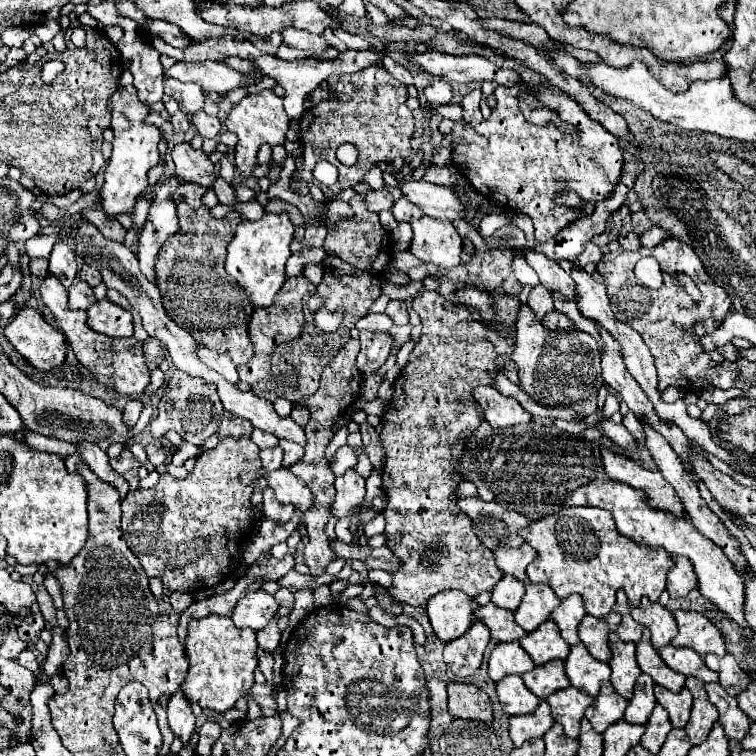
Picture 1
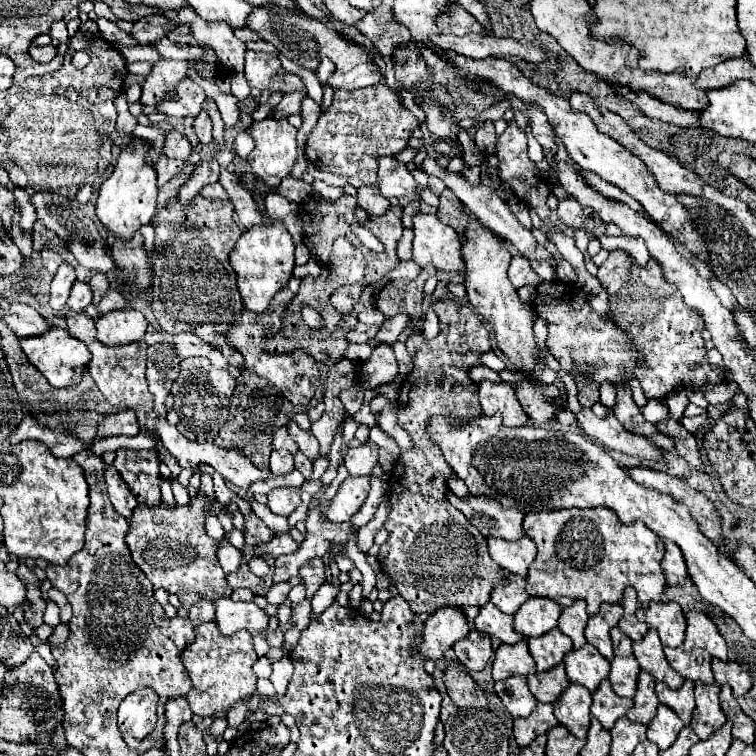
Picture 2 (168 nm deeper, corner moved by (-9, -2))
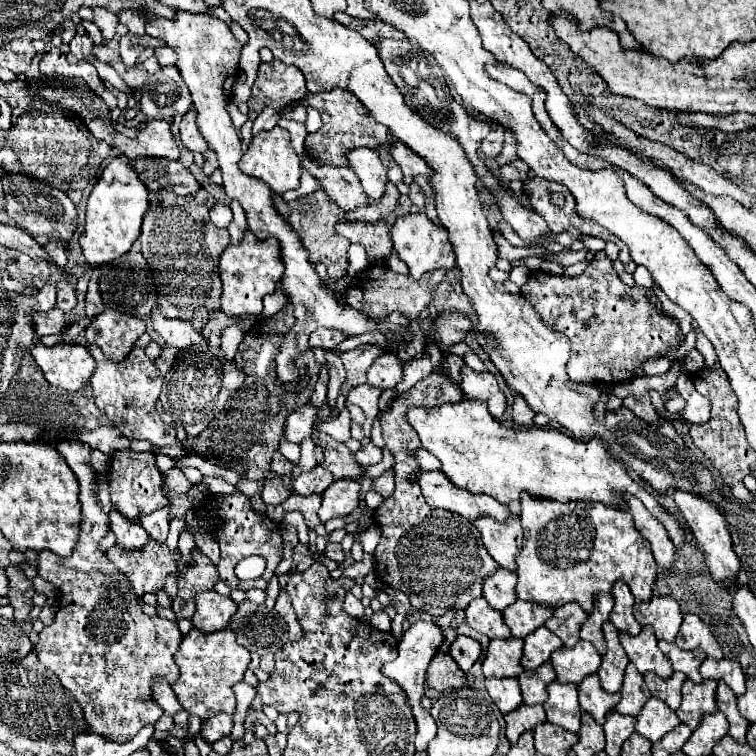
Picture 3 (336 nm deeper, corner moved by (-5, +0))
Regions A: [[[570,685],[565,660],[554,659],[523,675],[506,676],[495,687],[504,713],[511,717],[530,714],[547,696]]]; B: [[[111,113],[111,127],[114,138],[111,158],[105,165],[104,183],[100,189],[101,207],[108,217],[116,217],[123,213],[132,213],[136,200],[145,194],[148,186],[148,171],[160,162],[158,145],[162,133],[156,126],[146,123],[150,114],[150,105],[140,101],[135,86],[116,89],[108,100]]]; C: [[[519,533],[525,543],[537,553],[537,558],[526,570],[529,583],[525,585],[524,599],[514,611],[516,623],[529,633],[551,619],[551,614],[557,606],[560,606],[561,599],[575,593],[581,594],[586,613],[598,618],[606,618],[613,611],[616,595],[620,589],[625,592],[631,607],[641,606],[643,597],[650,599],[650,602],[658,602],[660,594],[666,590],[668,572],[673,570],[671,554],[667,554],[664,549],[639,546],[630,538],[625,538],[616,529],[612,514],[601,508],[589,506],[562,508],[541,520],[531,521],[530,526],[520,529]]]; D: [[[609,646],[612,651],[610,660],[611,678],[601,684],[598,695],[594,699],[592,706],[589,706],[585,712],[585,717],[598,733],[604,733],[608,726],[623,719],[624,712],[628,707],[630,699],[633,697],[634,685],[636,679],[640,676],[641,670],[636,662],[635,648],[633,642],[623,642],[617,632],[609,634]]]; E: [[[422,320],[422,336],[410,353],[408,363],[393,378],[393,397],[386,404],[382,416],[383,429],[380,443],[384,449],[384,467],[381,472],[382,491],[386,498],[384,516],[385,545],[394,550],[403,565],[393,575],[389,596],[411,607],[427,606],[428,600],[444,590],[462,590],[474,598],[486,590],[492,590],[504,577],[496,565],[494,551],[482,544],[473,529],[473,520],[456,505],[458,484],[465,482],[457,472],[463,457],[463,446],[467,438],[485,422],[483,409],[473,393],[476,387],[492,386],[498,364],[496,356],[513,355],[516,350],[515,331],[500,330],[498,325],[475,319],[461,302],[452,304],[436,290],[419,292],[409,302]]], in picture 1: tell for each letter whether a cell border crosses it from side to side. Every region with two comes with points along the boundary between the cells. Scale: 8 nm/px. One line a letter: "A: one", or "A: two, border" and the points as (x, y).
A: two, border (521, 675), (521, 680), (542, 701)
B: one
C: two, border (529, 583), (538, 582), (545, 584), (560, 599)
D: two, border (609, 681), (611, 686), (628, 701)
E: one

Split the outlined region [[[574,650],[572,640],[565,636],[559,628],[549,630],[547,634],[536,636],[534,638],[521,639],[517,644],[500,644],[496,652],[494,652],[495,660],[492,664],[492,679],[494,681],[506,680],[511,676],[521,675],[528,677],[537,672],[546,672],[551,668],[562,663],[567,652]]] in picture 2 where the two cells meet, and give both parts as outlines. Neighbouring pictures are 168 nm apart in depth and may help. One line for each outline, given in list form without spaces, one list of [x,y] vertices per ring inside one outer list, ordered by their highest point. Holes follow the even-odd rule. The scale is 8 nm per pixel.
[[[557,627],[549,630],[547,634],[528,638],[526,641],[537,672],[546,672],[554,668],[562,663],[567,652],[574,650],[572,640]]]
[[[526,639],[511,645],[502,643],[493,654],[495,656],[492,664],[494,681],[506,680],[515,675],[528,677],[537,673]]]

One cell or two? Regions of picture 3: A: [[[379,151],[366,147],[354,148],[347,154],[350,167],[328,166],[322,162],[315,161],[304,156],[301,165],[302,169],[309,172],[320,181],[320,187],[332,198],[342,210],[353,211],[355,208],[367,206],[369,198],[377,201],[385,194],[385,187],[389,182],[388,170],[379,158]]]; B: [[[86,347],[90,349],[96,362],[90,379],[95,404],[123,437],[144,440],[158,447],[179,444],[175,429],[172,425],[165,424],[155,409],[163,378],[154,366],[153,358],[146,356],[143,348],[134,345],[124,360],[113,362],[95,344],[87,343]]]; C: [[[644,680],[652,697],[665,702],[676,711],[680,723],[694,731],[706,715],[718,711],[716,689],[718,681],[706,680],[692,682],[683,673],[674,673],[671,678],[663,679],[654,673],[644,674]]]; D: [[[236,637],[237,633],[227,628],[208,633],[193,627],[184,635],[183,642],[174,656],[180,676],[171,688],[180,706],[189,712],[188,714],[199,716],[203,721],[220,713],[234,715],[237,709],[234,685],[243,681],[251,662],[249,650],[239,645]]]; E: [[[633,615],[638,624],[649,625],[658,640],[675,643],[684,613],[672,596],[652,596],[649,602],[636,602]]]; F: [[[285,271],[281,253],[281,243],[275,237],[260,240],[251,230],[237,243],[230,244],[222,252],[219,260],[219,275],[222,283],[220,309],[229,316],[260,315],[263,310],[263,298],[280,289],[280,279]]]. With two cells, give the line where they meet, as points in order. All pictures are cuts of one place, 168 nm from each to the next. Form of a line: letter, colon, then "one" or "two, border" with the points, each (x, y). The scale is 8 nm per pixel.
A: two, border (349, 167), (359, 178), (360, 184), (368, 198)
B: one
C: two, border (687, 680), (682, 684), (680, 705), (675, 710)
D: one
E: one
F: one

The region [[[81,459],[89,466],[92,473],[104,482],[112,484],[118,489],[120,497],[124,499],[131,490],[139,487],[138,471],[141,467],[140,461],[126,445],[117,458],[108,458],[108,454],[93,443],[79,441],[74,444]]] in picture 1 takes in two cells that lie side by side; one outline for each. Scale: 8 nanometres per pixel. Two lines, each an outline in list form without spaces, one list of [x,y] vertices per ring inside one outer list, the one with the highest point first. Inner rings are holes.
[[[79,441],[74,445],[81,459],[89,466],[90,471],[96,474],[100,480],[116,487],[118,492],[120,492],[120,497],[124,499],[131,488],[124,477],[112,469],[110,464],[111,458],[108,458],[108,454],[104,450],[101,450],[100,446],[93,445],[90,442]]]
[[[126,445],[122,453],[117,458],[110,459],[112,469],[122,475],[128,482],[131,490],[137,490],[139,487],[138,471],[141,467],[140,461],[131,452],[129,445]]]

